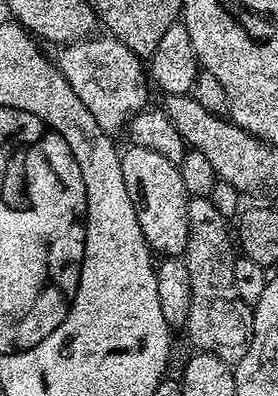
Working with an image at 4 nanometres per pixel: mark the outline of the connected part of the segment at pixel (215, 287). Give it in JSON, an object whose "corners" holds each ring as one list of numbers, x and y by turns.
{"corners":[[211,197,191,198,188,203,188,242,182,254,186,271,190,271,190,295,192,296,186,332,199,352,212,353,218,359,229,363,238,362,242,359,242,355,246,355,252,338,253,306,246,304,242,295,238,295,238,290,234,287,234,263,237,256,238,249,234,244,234,233,230,228,229,218,218,215]]}

